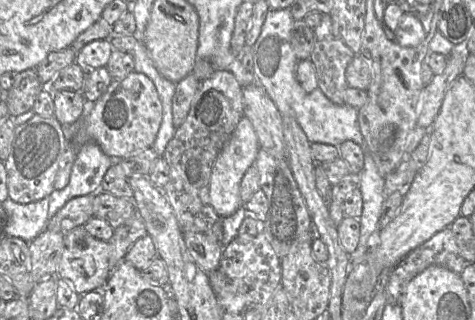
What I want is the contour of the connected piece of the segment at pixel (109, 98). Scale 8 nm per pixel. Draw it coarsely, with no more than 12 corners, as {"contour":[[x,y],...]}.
{"contour":[[112,80],[69,141],[54,188],[66,187],[79,148],[110,157],[153,146],[162,121],[154,83]]}

